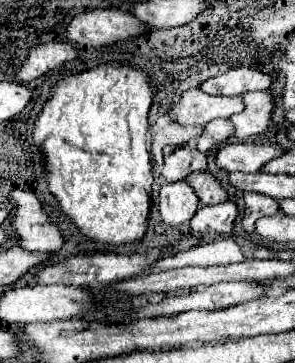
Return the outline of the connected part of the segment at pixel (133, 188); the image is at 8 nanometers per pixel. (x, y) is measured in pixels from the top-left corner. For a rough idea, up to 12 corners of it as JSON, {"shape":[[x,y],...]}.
{"shape":[[129,62],[67,74],[35,118],[79,234],[139,244],[153,88]]}

